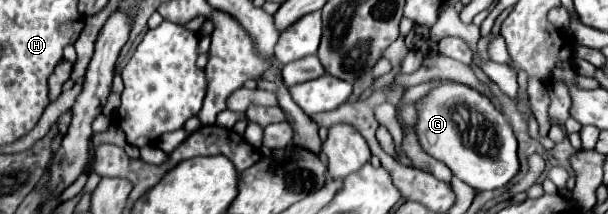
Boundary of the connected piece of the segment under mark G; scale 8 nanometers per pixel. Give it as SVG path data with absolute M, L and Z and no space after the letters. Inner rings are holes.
M443 80L437 88L415 102L415 134L425 154L451 168L453 176L475 190L505 186L519 172L517 140L501 110L479 90Z

